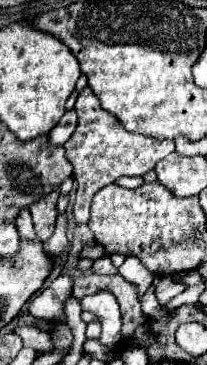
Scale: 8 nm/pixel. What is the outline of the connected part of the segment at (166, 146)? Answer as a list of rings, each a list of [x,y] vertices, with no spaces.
[[[90,87],[80,91],[74,109],[78,113],[78,127],[74,135],[66,141],[64,149],[68,161],[74,165],[74,179],[78,183],[74,199],[74,219],[76,223],[86,223],[90,203],[96,191],[116,183],[116,179],[120,179],[122,175],[144,175],[146,171],[154,169],[160,159],[174,151],[174,143],[168,139],[154,139],[126,131],[112,113],[100,107],[100,101]]]

